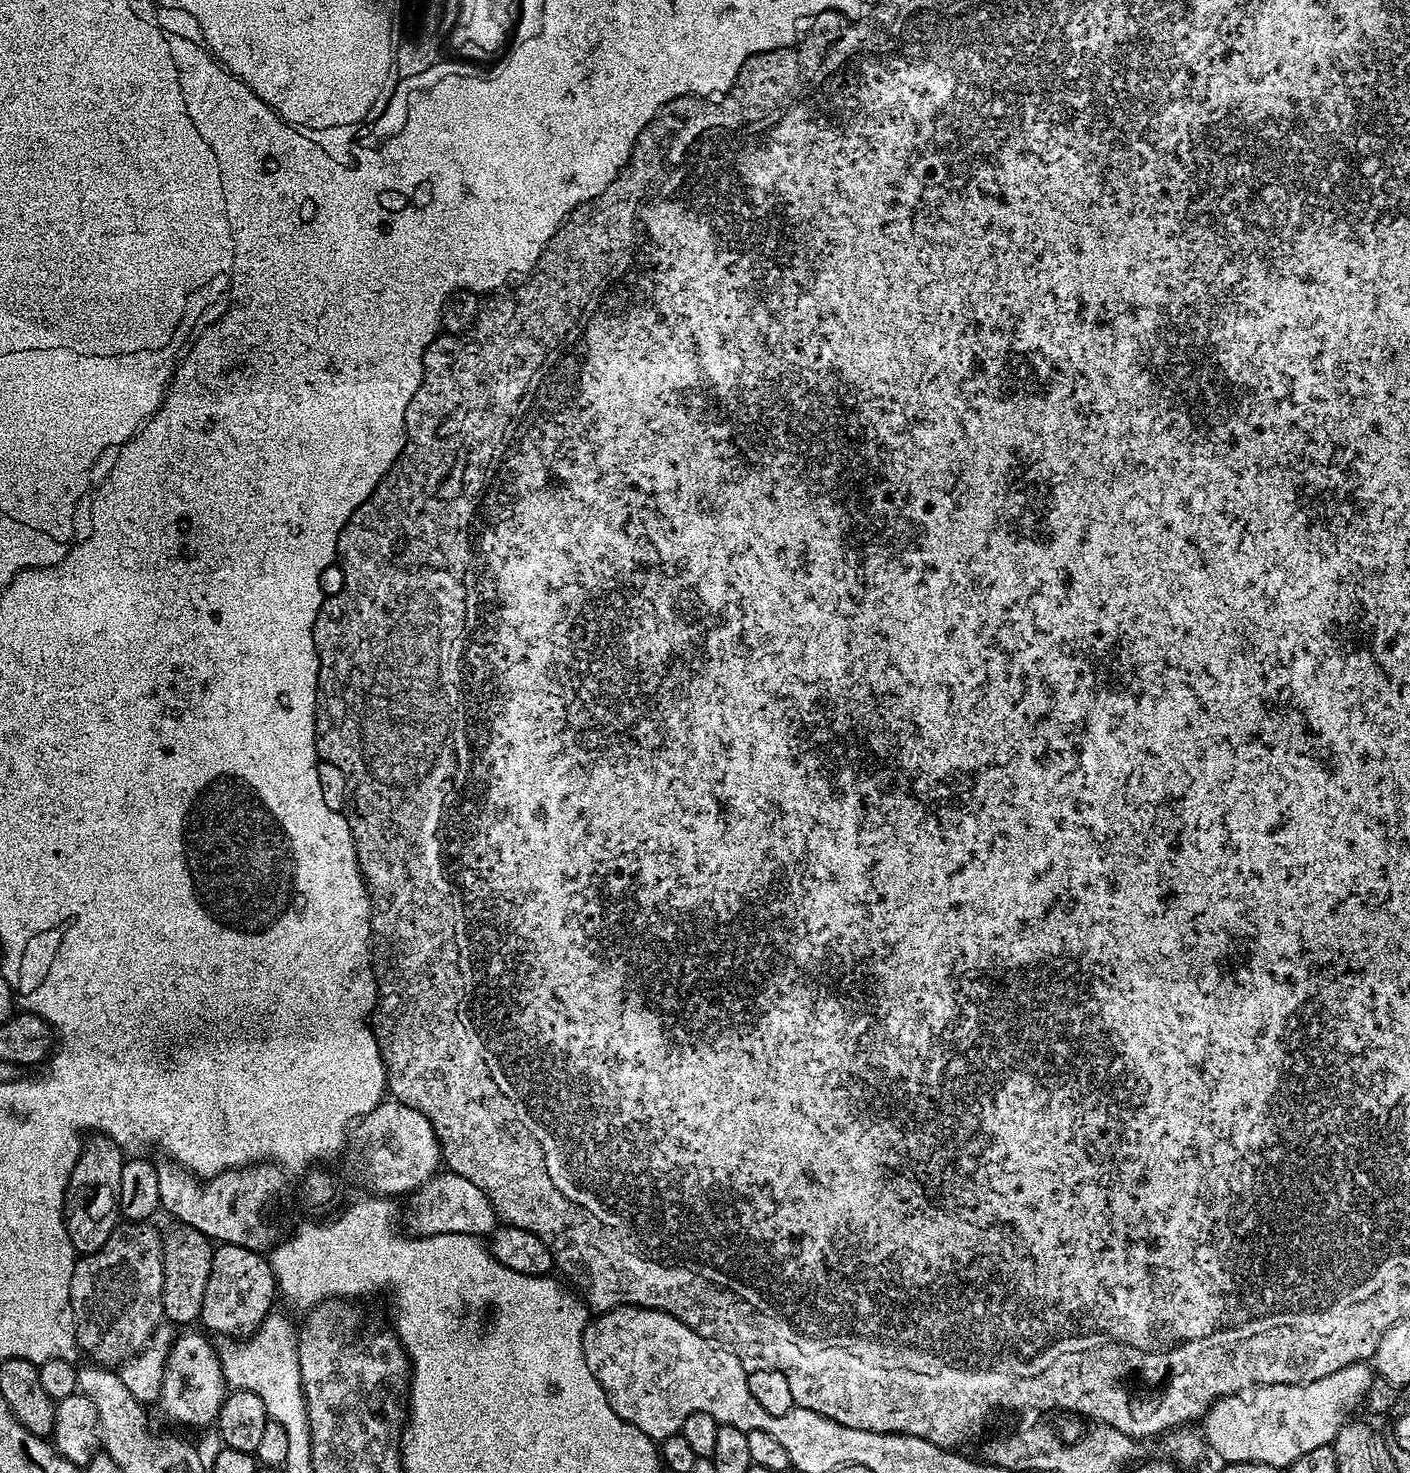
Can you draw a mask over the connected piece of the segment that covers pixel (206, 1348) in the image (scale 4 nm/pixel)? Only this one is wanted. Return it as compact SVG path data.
M184 1330L175 1337L172 1348L169 1350L168 1361L165 1363L164 1381L161 1386L159 1407L164 1407L164 1412L176 1424L189 1424L192 1428L204 1428L215 1425L216 1418L220 1414L220 1407L226 1395L226 1385L223 1378L223 1370L220 1365L217 1345L212 1345L206 1337L192 1332L196 1330Z

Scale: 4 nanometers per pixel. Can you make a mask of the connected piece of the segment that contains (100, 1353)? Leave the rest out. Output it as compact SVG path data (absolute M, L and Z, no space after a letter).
M124 1222L121 1223L110 1234L110 1238L106 1242L106 1246L102 1246L102 1250L98 1250L89 1256L80 1256L74 1266L74 1274L70 1278L70 1298L72 1299L72 1309L74 1310L74 1318L76 1319L76 1342L81 1349L84 1348L93 1356L95 1363L100 1366L120 1366L125 1361L133 1358L134 1354L143 1352L149 1345L154 1331L161 1327L164 1320L164 1307L162 1306L162 1288L164 1282L164 1246L165 1241L160 1240L160 1232L155 1228L152 1222Z

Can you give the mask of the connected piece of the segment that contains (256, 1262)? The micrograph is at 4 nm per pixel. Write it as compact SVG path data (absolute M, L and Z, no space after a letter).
M220 1244L213 1251L210 1278L202 1300L199 1323L228 1336L231 1332L255 1329L267 1318L278 1300L278 1285L272 1265L259 1251L237 1244Z

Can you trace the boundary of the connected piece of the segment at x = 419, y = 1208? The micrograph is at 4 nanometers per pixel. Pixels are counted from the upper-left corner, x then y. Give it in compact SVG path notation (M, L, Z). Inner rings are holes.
M451 1170L441 1171L433 1176L427 1184L412 1192L410 1199L412 1209L408 1212L407 1231L417 1238L454 1234L484 1238L495 1232L498 1227L496 1207L486 1198L486 1194L482 1194L482 1190L474 1186L474 1182Z

